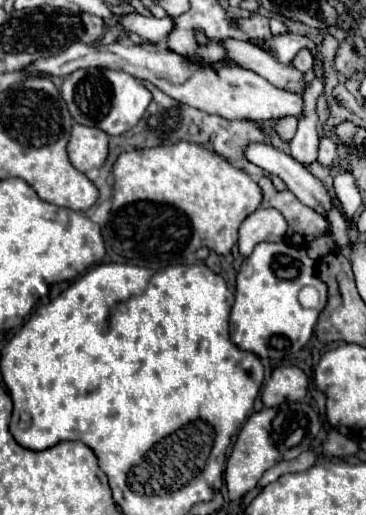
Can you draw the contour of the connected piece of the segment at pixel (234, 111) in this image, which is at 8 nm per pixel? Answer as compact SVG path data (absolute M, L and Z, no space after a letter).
M119 41L111 45L73 43L69 49L53 57L35 61L33 65L27 67L27 71L67 77L69 73L83 69L83 67L105 67L105 69L125 71L137 79L151 81L163 93L171 95L173 99L181 103L203 109L207 113L221 115L225 119L273 121L273 119L283 119L285 115L293 115L293 117L303 115L301 95L273 87L267 79L261 79L257 73L247 71L239 65L229 65L227 61L205 63L203 59L185 59L185 55L177 55L175 51L169 51L169 47L159 45L159 43L141 43L141 45L135 45L135 43L125 45Z

